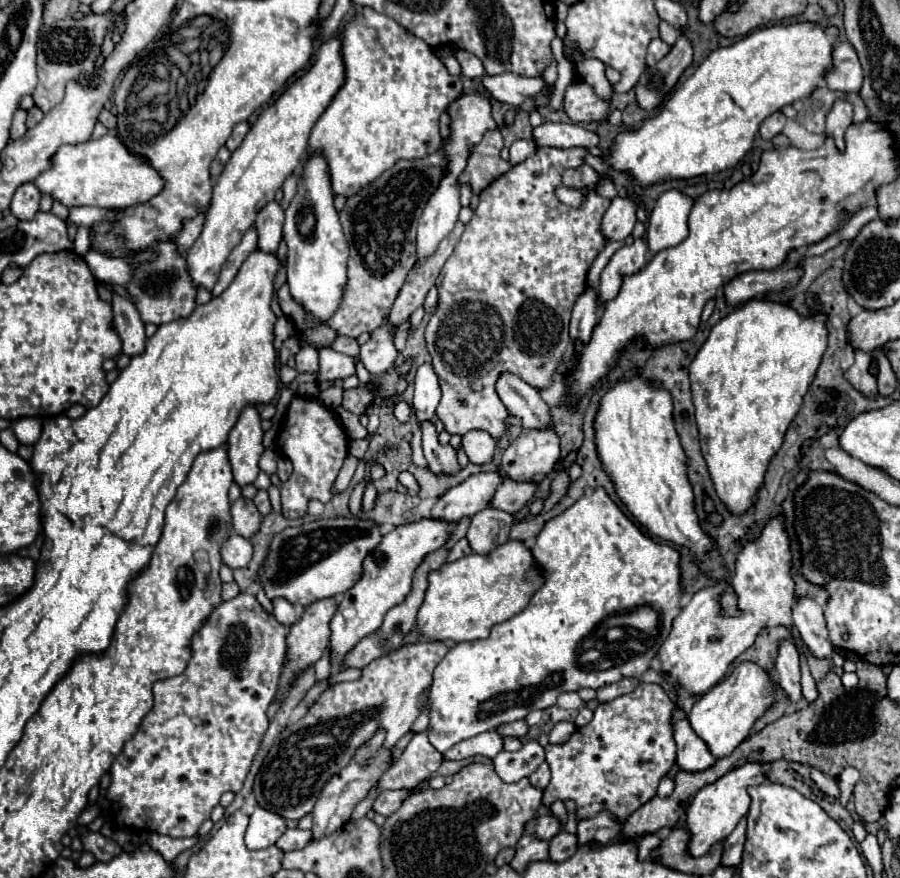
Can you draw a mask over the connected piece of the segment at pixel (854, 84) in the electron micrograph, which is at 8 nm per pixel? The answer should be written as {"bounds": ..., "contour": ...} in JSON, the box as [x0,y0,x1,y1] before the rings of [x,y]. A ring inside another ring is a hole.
{"bounds":[825,41,863,95],"contour":[[[841,41],[833,49],[833,69],[825,73],[827,87],[855,95],[863,85],[863,69],[859,57],[849,41]]]}

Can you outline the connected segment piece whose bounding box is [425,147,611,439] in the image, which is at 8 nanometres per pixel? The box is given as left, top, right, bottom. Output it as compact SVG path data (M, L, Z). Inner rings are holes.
M541 147L533 157L513 165L507 173L497 177L479 195L481 201L473 219L465 225L455 251L445 261L437 277L439 303L427 323L425 339L443 391L437 417L449 433L463 435L471 429L485 429L491 437L499 439L507 431L507 409L495 391L497 377L503 371L511 371L531 387L547 389L569 351L571 337L567 329L571 309L575 299L585 291L591 263L607 245L607 237L601 233L601 219L611 205L609 199L589 191L587 187L581 189L585 197L581 207L569 207L557 199L555 189L563 185L563 171L581 167L585 155L589 155L589 151L577 147Z

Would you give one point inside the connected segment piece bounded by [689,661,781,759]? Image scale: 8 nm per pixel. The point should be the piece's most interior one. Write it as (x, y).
(723, 717)

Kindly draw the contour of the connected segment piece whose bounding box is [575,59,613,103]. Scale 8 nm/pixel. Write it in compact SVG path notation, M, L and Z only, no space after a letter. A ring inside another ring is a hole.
M581 59L575 65L575 71L593 87L595 95L607 103L611 103L613 89L605 79L605 65L599 63L599 59Z

